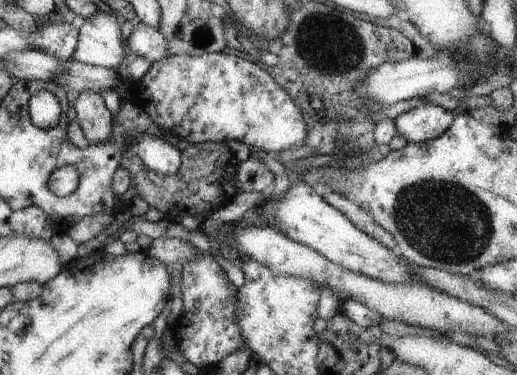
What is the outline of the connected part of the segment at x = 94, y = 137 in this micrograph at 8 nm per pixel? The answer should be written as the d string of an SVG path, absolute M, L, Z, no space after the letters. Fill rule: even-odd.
M81 92L70 111L78 119L83 135L85 135L89 144L106 144L111 139L113 116L99 92Z

